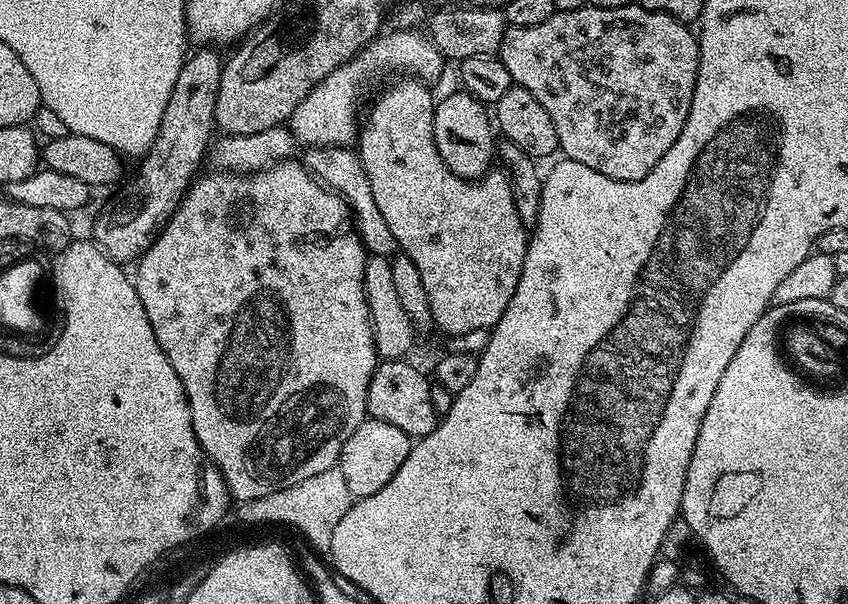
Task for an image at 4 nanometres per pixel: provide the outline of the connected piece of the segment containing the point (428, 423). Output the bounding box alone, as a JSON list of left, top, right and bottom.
[368,358,438,438]

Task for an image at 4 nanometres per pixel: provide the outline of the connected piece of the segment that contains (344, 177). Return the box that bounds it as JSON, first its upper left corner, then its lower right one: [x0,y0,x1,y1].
[305,146,396,257]

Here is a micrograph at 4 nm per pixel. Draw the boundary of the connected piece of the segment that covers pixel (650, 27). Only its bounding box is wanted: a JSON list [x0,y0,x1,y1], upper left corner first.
[498,6,700,184]

